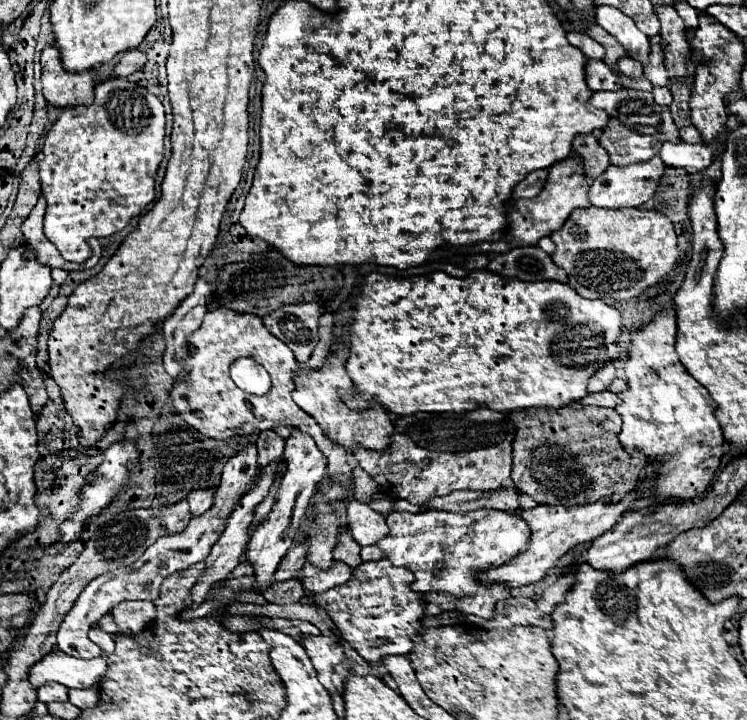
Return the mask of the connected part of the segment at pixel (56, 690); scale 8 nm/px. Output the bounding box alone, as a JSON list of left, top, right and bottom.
[39,684,67,702]

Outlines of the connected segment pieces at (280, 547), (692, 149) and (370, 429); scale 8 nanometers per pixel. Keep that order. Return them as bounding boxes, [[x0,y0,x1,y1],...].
[[245,430,327,588],[659,142,723,172],[293,346,395,452]]

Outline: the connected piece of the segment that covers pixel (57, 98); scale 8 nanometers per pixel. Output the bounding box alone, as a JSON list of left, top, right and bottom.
[41,46,93,108]

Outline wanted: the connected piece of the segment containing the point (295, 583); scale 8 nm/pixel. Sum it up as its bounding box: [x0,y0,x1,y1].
[263,580,305,604]

